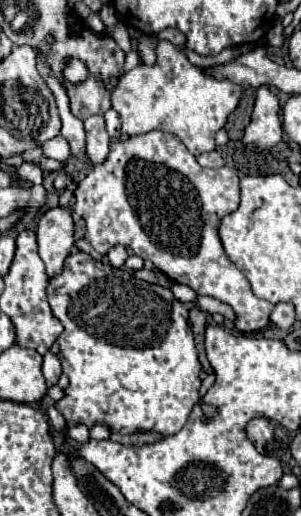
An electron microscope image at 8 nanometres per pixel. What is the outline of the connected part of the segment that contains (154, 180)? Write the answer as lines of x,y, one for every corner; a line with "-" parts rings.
151,131
151,133
145,133
145,135
137,135
137,137
129,137
127,141
117,141
117,143
111,143
111,153
107,157
105,163
101,165
93,165
91,173
79,183
79,187
75,189
75,213
79,213
85,223
87,223
87,239
89,243
93,245
93,249
101,255
105,255
113,245
121,243
125,247
129,247
135,255
139,255
141,259
147,259
151,261
161,273
165,273
173,283
181,283
181,285
187,285
191,287
195,293
199,295
209,295
209,297
215,297
223,303
227,303
235,313
235,327
241,331
241,333
251,333
251,331
261,331
263,327
269,325
269,313
273,311
273,303
265,301
265,299
259,299
251,289
249,289
249,281
247,277
241,273
241,269
237,269
237,265
233,265
229,261
229,257
225,255
223,251
223,245
221,245
221,239
219,239
219,233
217,233
217,227
219,227
219,219
227,213
231,213
233,209
239,207
239,177
235,173
235,169
229,169
229,167
221,167
221,169
205,169
197,163
197,159
187,151
187,147
175,137
175,135
169,135
169,133
163,133
163,131

